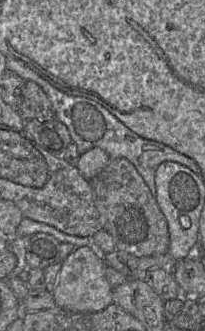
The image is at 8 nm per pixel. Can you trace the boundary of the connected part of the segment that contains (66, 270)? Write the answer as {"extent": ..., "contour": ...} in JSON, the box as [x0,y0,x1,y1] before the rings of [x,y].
{"extent":[52,246,112,312],"contour":[[[80,246],[62,262],[52,296],[56,306],[72,312],[98,312],[112,301],[112,290],[105,274],[105,262],[93,246]]]}

